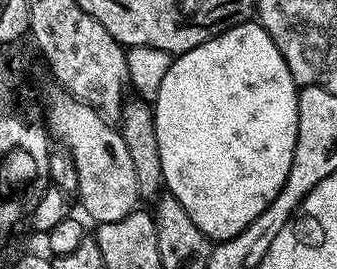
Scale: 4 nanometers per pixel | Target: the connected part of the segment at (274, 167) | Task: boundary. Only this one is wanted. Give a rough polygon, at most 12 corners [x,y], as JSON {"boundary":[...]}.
{"boundary":[[257,21],[153,100],[163,182],[208,239],[289,177],[299,91]]}

